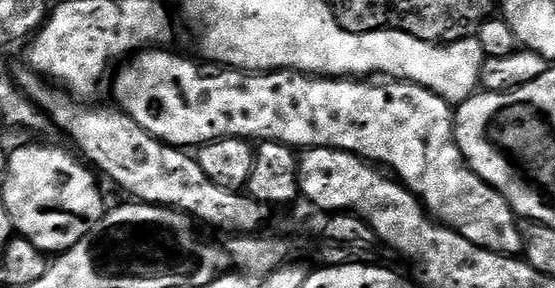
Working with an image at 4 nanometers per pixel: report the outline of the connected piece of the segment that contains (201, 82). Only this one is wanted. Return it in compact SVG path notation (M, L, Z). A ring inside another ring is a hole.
M140 50L122 65L124 68L115 76L114 103L164 144L195 150L214 140L237 138L252 142L272 140L290 144L296 150L336 148L390 170L423 201L432 217L441 218L442 223L469 238L469 242L490 252L500 252L502 256L518 257L522 253L523 234L515 211L496 188L490 188L467 165L455 141L452 105L428 88L412 84L410 80L368 82L363 78L308 76L306 72L286 70L252 73L219 70L216 76L210 76L193 61L163 51L167 50Z

